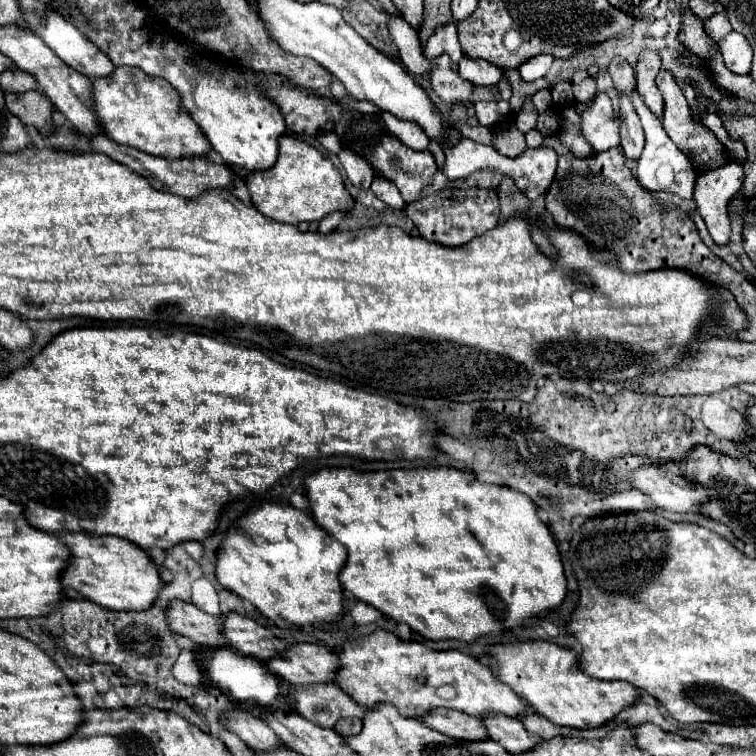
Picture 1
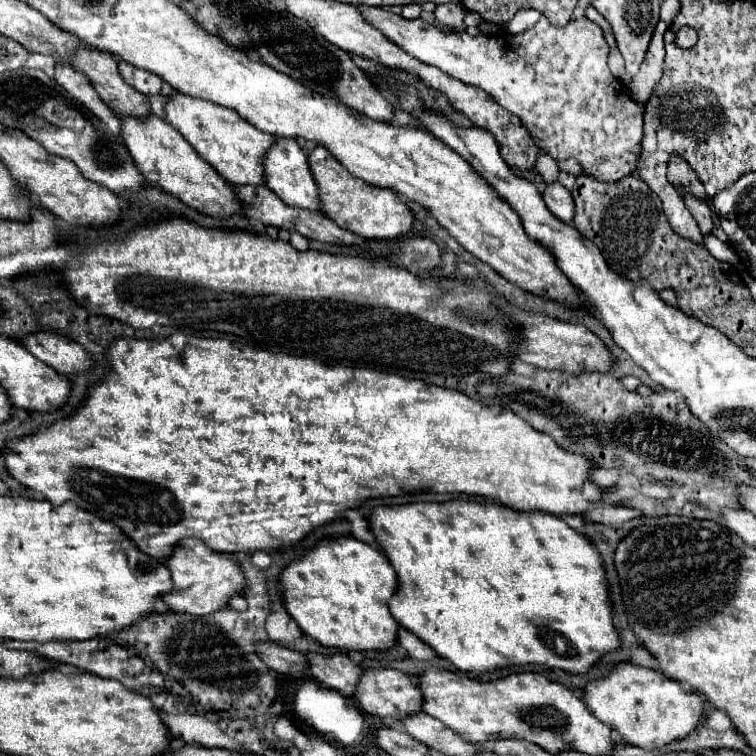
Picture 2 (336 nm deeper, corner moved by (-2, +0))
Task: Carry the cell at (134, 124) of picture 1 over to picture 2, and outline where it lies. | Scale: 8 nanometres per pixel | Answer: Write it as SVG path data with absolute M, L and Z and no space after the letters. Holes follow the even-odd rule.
M174 94L168 96L166 102L166 122L170 122L192 148L216 168L216 172L222 172L230 184L264 184L264 156L272 148L276 136L254 128L232 108L222 108L214 102L190 98L186 94Z

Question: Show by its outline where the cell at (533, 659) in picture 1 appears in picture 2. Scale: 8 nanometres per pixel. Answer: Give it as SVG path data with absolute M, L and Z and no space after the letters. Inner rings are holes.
M632 662L618 664L608 678L588 682L584 688L584 702L598 720L610 724L628 744L644 750L662 748L688 738L704 722L706 710L704 700L686 690L680 682Z

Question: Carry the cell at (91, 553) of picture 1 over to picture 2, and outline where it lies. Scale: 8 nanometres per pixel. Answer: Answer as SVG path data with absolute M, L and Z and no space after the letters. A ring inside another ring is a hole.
M198 538L182 540L174 554L168 558L168 568L172 572L174 590L164 594L162 600L170 606L172 612L186 612L186 614L212 614L228 606L228 600L236 594L242 594L246 588L246 576L240 570L238 560L234 556L216 552L206 548Z

